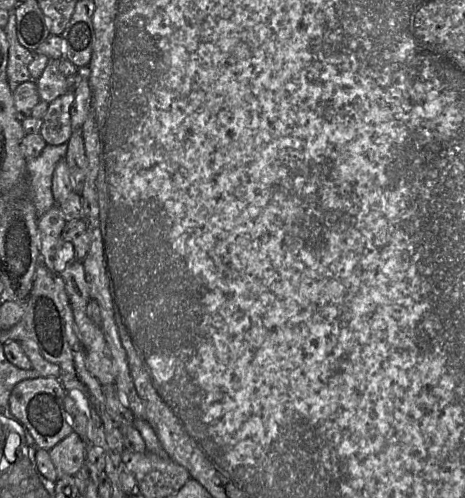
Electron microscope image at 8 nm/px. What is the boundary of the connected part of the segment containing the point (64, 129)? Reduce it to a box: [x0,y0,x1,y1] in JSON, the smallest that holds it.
[39,90,74,146]

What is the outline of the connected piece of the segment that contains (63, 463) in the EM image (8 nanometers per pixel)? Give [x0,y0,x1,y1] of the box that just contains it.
[48,431,87,478]

